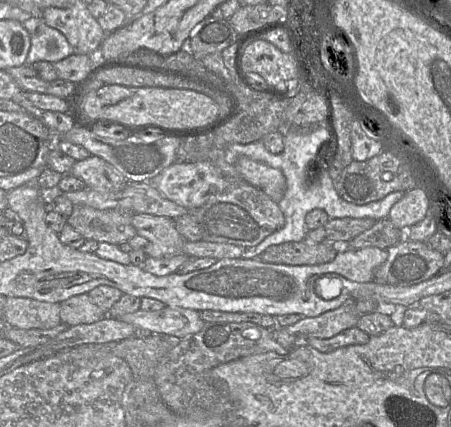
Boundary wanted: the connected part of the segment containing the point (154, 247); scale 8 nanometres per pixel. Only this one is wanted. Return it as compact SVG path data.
M140 213L133 214L131 224L138 235L148 240L146 257L163 258L182 253L185 240L176 230L173 219Z

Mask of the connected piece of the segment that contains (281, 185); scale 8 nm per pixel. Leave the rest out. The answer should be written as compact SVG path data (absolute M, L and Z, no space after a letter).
M239 156L234 166L244 181L261 189L274 202L281 201L286 191L286 179L281 170L246 156Z

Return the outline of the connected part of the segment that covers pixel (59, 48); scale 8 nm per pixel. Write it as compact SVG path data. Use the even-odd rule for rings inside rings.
M39 14L32 15L22 22L22 25L31 38L31 46L26 58L27 65L38 61L53 64L74 54L67 38L57 29L48 26Z

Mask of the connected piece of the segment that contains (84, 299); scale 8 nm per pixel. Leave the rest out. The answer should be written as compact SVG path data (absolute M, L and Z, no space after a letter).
M87 294L72 296L60 303L60 319L68 326L91 324L106 316Z

